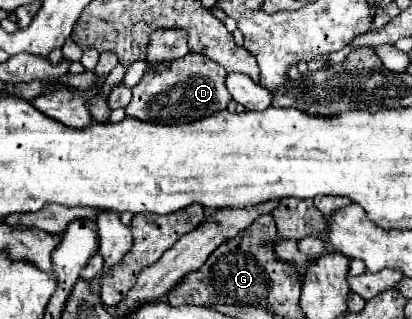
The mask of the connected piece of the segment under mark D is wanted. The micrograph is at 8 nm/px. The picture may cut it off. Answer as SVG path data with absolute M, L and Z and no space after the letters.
M188 53L182 59L174 59L170 63L158 63L150 71L144 73L142 81L132 89L132 101L126 107L126 115L158 123L158 125L182 125L198 119L206 119L232 101L230 93L224 85L226 71L222 65L206 59L206 55Z

